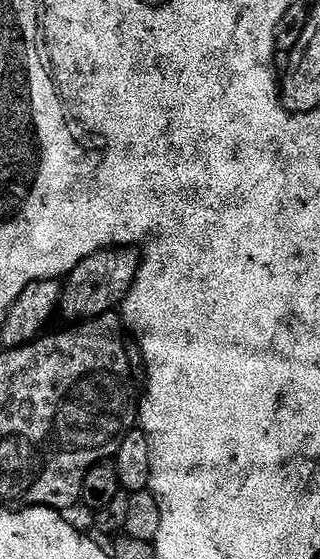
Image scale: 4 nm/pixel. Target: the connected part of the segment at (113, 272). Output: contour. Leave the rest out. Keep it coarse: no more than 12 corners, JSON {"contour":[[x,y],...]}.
{"contour":[[131,247],[87,256],[63,281],[59,315],[116,312],[132,292]]}

